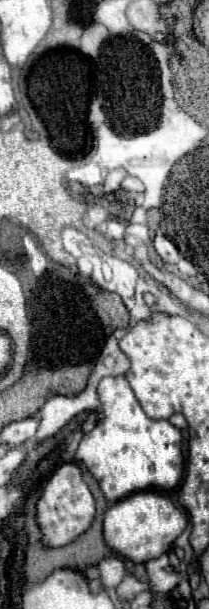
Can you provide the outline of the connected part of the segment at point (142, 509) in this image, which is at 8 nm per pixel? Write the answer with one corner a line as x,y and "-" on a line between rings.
140,490
118,500
106,510
104,538
106,538
106,544
112,550
116,550
118,556
130,558
134,562
146,562
162,556
174,544
174,540
188,526
188,518
190,518
188,512
184,508
178,508
168,496
164,496
164,492

